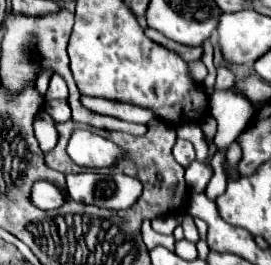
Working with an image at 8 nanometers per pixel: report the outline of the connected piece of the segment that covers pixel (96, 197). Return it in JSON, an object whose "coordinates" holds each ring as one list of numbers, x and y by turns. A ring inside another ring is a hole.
{"coordinates":[[71,173,67,175,67,193,81,203,129,209,141,195,141,183,123,173]]}

